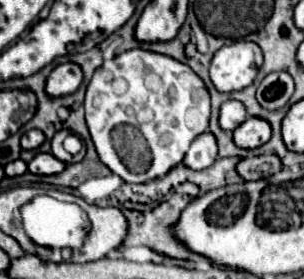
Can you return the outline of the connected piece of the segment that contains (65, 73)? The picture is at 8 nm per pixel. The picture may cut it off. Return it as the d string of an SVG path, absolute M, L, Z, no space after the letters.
M63 63L63 65L57 65L57 67L49 73L45 91L47 91L47 95L51 95L53 99L65 97L65 95L75 93L75 91L79 89L81 81L83 81L81 69L79 69L75 63Z

